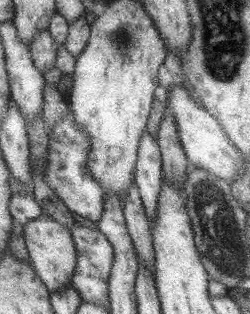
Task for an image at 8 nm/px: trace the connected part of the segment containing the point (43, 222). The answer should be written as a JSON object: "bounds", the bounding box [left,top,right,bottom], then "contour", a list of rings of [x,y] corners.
{"bounds":[24,215,78,290],"contour":[[[41,215],[24,226],[24,237],[30,254],[30,264],[42,279],[48,290],[61,290],[71,284],[75,274],[78,252],[72,232],[49,216]]]}

